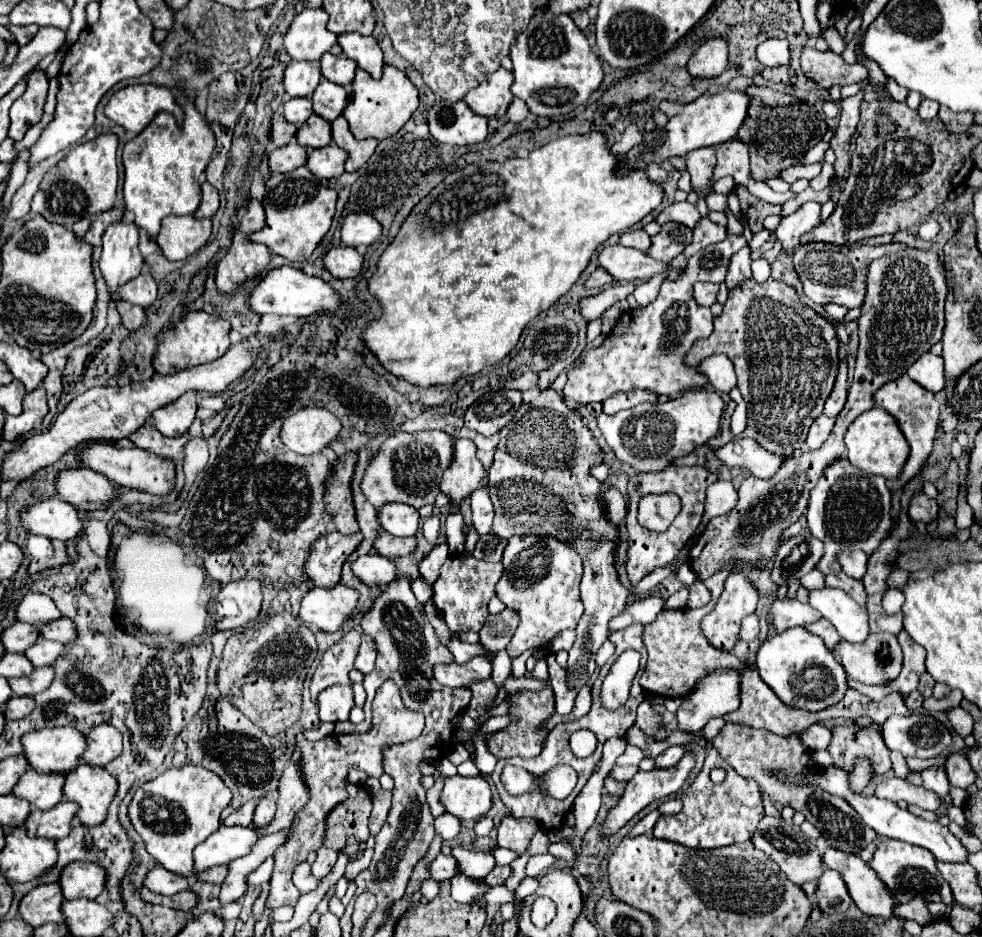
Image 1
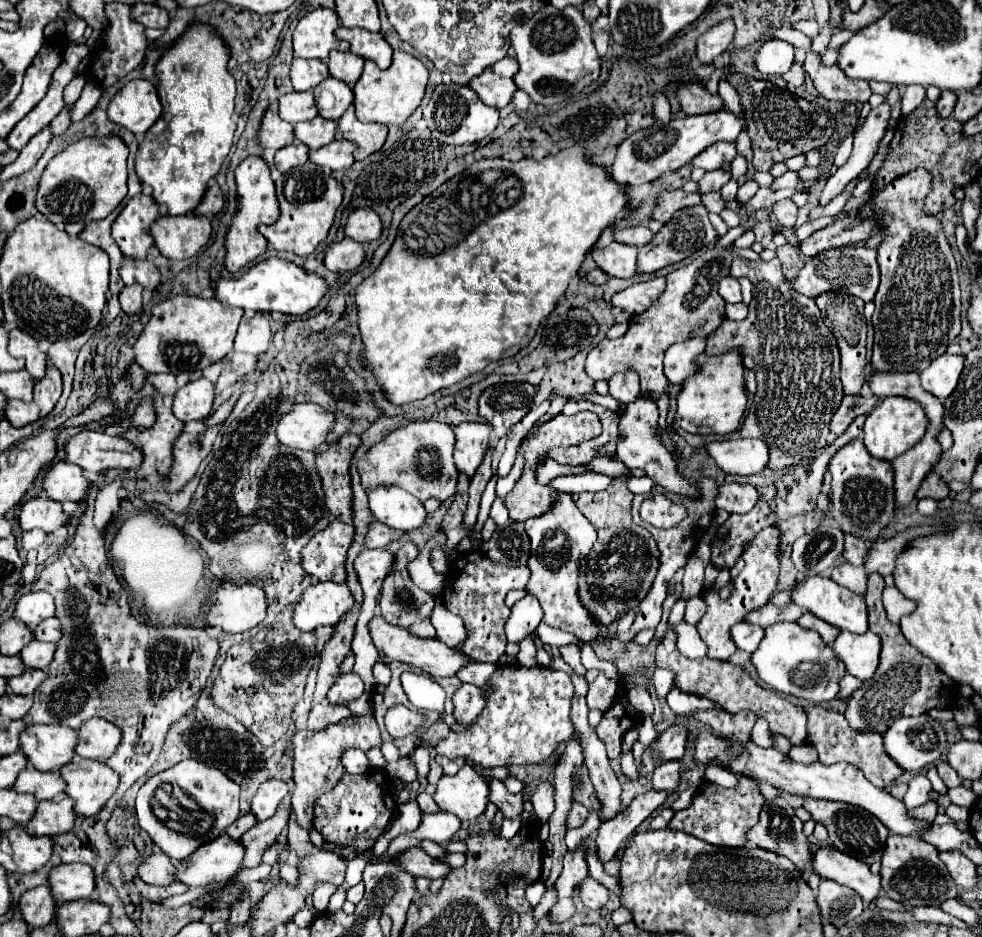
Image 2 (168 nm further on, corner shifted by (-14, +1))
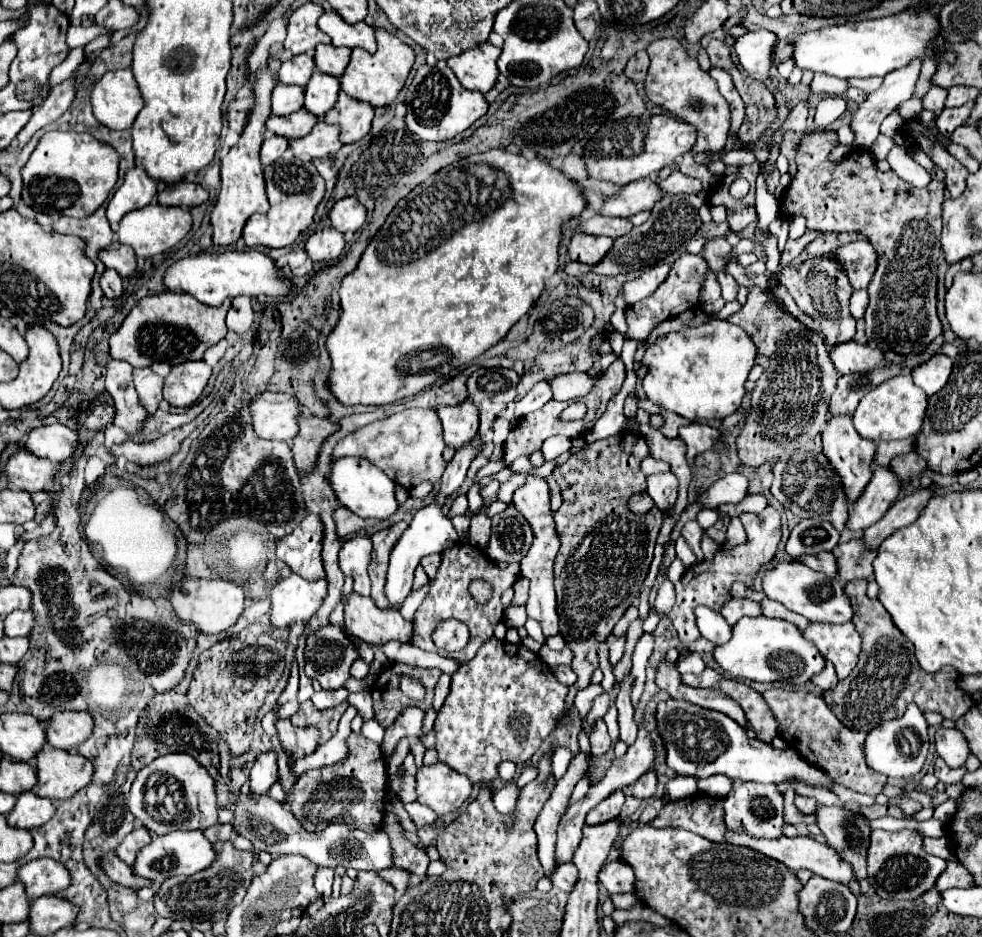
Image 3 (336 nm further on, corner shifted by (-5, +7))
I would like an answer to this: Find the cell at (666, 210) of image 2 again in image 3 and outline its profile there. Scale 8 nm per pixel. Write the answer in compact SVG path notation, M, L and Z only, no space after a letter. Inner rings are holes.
M641 179L635 183L625 185L621 193L603 199L599 215L607 217L631 217L639 211L649 211L661 199L661 189L651 179Z

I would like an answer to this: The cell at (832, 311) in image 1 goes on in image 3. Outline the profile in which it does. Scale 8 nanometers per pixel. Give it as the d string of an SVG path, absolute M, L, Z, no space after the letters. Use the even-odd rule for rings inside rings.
M833 255L809 257L795 267L777 269L777 273L779 273L779 281L789 289L797 305L801 305L799 309L809 311L807 315L821 325L821 331L825 333L825 341L829 347L853 339L855 319L849 313L849 297L853 293L853 287L845 277L845 269L841 269L841 263Z

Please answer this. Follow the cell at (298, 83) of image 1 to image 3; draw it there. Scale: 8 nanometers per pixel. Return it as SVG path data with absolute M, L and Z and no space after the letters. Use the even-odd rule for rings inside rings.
M307 53L305 55L295 55L295 57L281 63L277 77L285 85L301 85L301 87L305 87L307 85L305 81L309 81L313 69L315 69L315 63L313 63L311 55L307 55ZM287 81L301 81L301 83L287 83Z

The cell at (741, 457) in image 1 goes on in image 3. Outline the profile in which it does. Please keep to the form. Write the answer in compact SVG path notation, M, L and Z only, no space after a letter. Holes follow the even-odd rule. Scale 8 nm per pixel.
M691 423L691 425L679 427L679 439L685 441L687 445L687 463L691 467L699 453L711 449L719 441L719 431L709 425Z

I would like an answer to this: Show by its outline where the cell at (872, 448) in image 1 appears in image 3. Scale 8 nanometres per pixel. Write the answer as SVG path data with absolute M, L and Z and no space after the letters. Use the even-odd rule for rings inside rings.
M897 375L893 379L883 381L875 389L871 389L857 405L853 413L853 425L857 433L865 439L905 439L905 437L915 437L923 425L927 409L927 395L923 389L919 389L911 375Z

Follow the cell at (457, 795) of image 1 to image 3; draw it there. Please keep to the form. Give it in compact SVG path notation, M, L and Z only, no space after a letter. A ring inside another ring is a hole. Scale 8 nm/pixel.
M443 763L417 769L417 801L431 807L437 815L457 811L471 795L471 781Z

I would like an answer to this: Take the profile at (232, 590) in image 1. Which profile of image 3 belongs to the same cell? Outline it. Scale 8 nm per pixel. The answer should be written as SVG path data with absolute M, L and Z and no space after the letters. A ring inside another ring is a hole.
M187 579L169 591L169 601L171 601L171 605L173 605L173 609L181 621L195 623L197 629L205 635L227 631L231 625L235 625L235 621L239 619L239 615L245 609L243 589L235 583L221 581L221 579L213 579L213 581L209 581L209 579Z

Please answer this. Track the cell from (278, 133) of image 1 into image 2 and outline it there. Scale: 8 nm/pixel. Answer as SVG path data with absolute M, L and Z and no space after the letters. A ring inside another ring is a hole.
M272 103L264 113L258 139L260 139L260 145L264 147L264 158L270 167L271 178L276 182L282 177L282 173L276 168L274 155L278 149L294 143L294 127L280 119L278 103Z

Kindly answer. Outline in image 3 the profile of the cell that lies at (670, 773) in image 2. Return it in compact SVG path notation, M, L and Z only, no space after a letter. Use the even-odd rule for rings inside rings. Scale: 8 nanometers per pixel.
M653 771L645 773L645 777L637 779L633 783L633 797L637 799L651 799L655 795L655 785L657 785L657 777Z

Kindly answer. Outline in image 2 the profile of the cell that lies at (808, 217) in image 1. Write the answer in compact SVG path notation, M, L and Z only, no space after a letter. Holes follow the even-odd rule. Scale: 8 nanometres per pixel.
M886 103L878 105L870 111L864 125L854 133L854 151L850 159L826 181L826 187L820 193L820 207L826 207L836 195L844 191L844 187L866 169L874 157L874 149L886 131L886 123L890 117L890 107Z

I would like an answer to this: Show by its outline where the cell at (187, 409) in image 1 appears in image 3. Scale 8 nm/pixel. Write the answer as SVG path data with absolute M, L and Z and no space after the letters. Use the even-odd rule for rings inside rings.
M185 361L175 365L165 377L163 397L173 407L191 407L203 393L211 377L211 367L205 361Z

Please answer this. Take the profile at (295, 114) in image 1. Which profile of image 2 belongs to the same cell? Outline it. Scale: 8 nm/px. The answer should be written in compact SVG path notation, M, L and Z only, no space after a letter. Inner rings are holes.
M294 91L294 93L282 95L278 99L278 103L280 103L280 117L292 125L302 123L302 121L310 121L318 115L312 91L304 91L304 93Z

